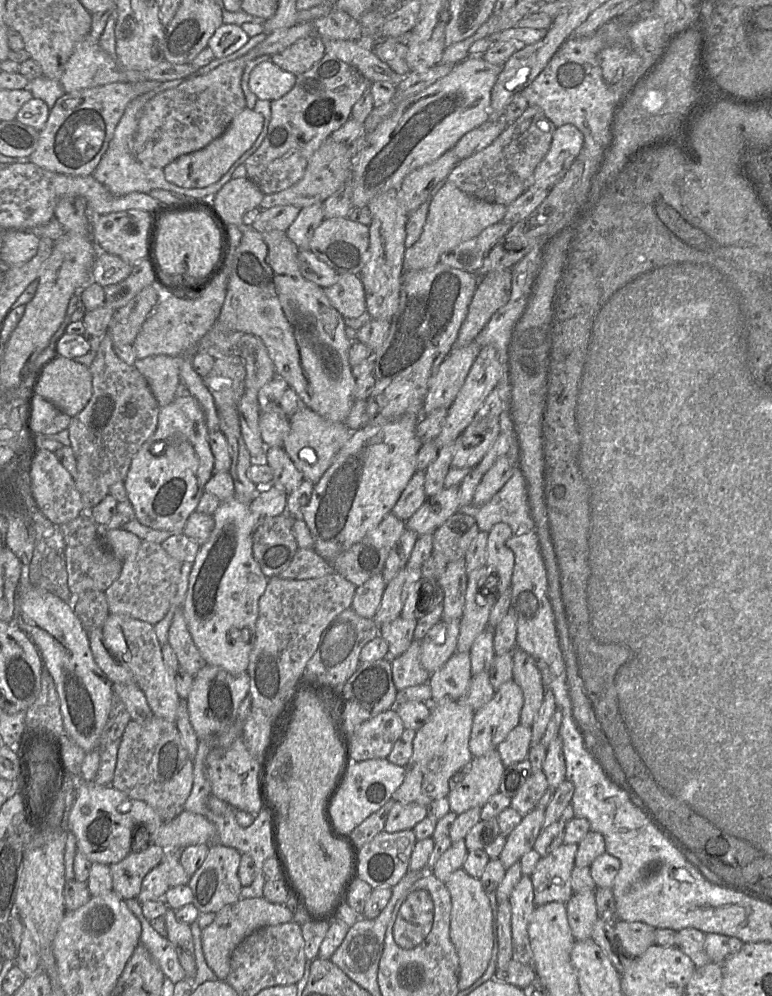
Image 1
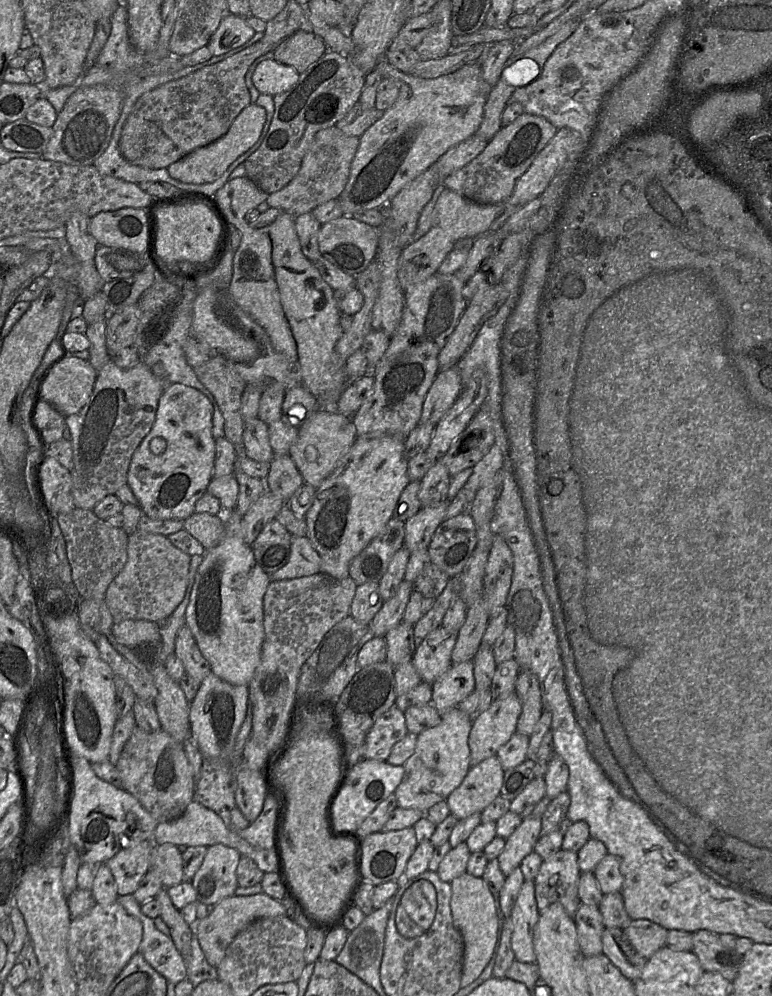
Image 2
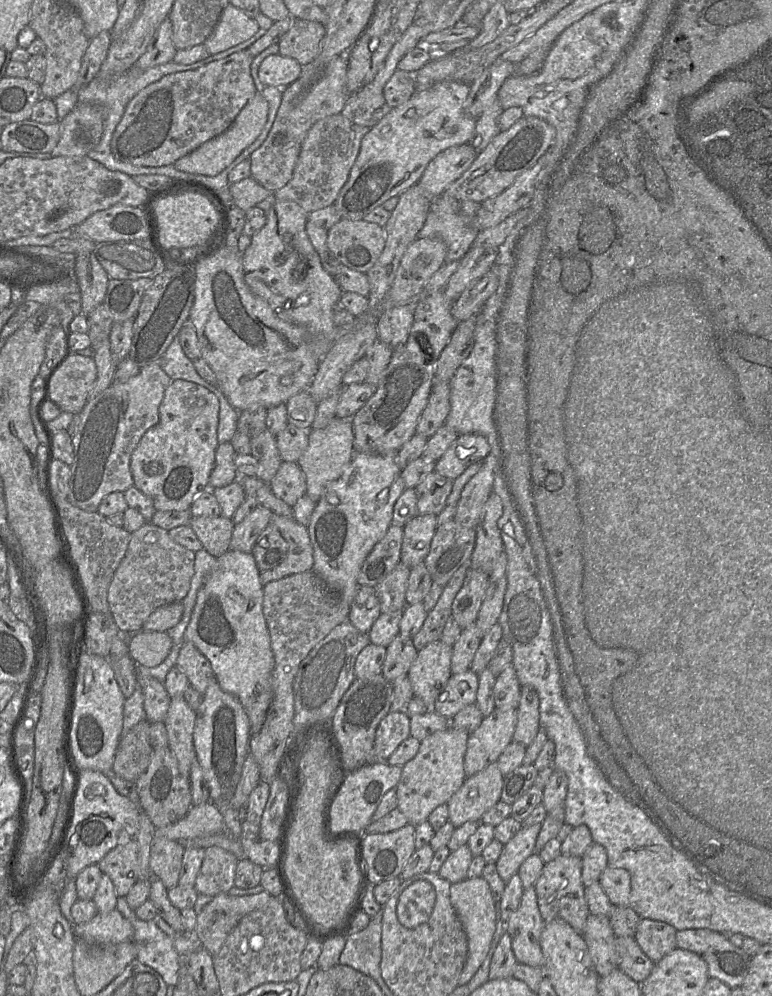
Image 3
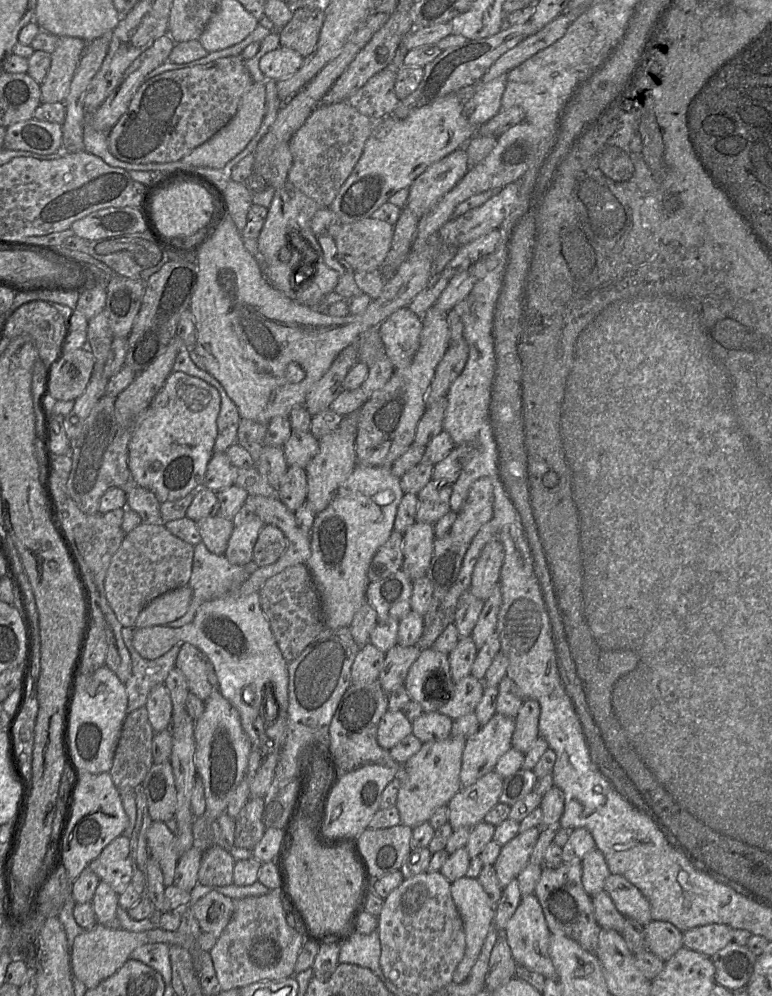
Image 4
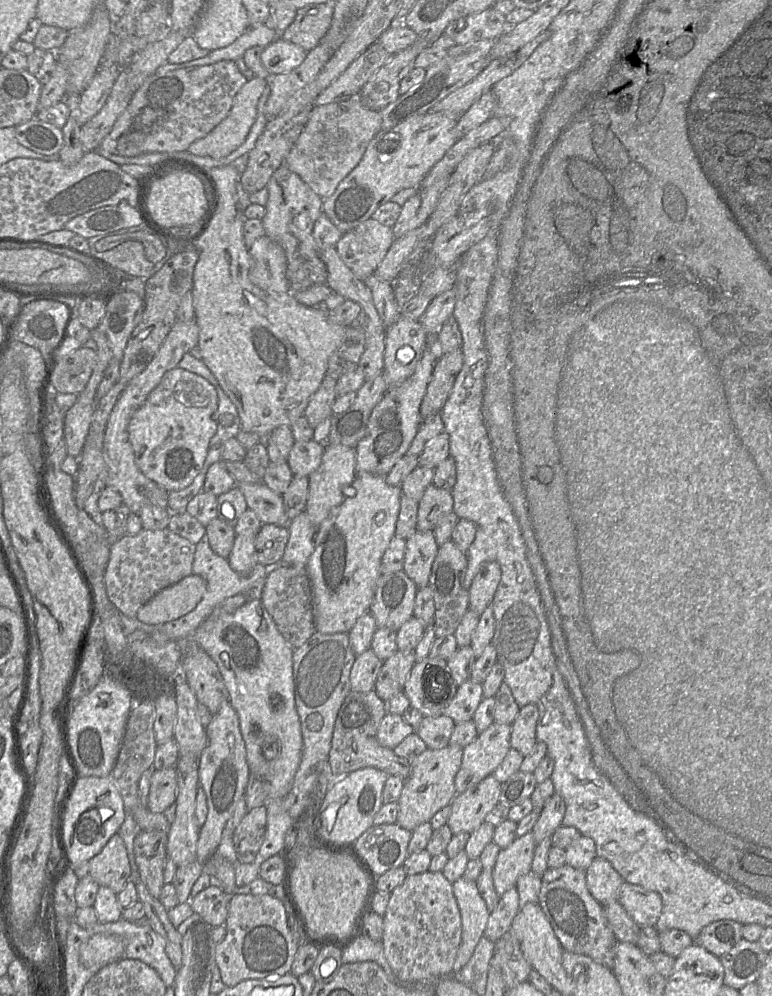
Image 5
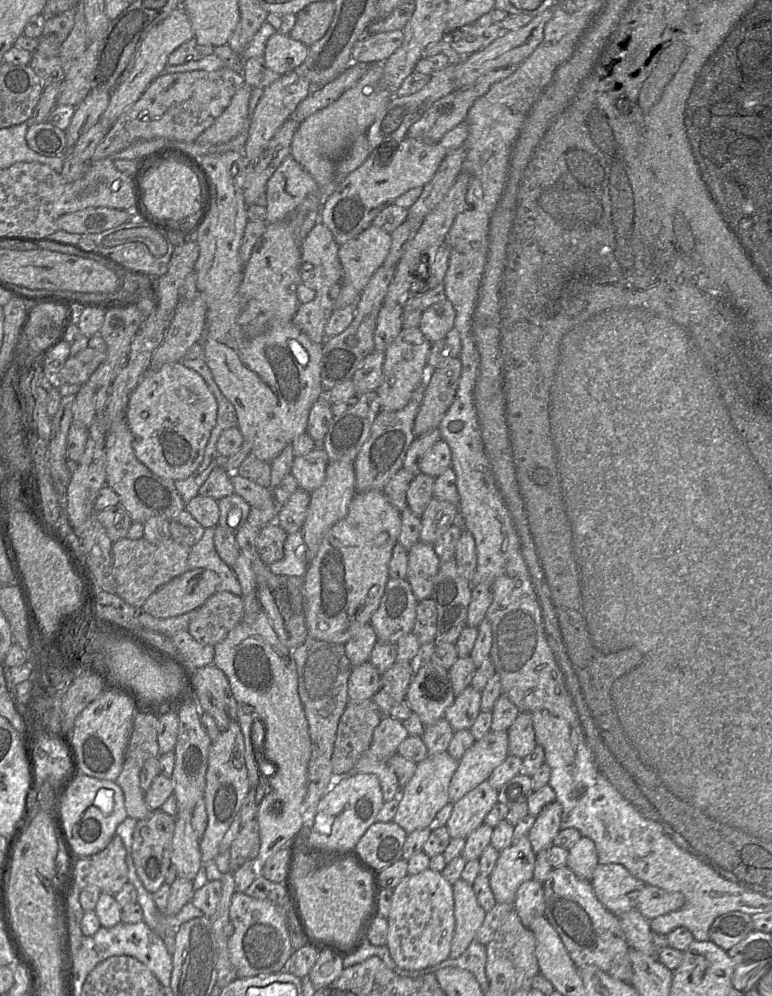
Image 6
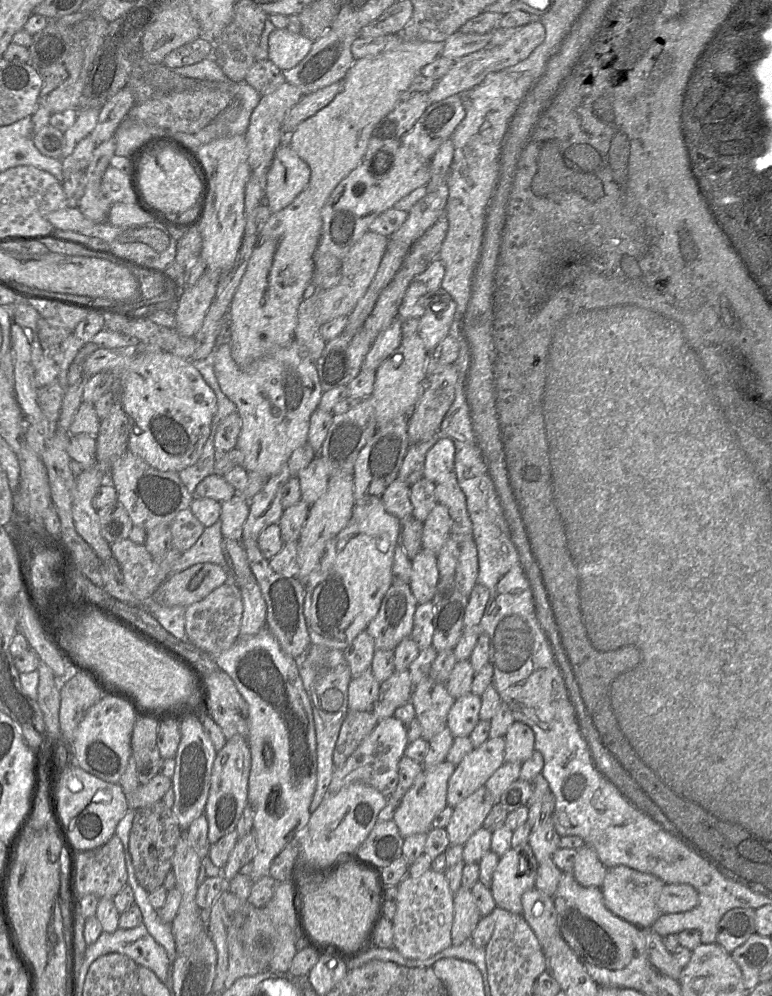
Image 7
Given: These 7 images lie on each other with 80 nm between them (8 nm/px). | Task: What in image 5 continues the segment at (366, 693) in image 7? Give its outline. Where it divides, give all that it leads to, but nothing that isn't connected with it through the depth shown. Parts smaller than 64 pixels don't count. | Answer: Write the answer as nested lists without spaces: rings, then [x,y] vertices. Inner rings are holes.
[[[371,648],[357,656],[350,671],[351,690],[356,692],[373,690],[383,662]]]

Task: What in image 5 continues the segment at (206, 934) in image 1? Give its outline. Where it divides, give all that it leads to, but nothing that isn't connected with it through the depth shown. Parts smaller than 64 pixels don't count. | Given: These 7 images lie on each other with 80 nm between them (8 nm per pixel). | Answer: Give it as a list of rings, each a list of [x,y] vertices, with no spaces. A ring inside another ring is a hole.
[[[210,886],[199,892],[192,900],[191,907],[194,913],[212,927],[225,925],[229,911],[230,895],[223,889]]]

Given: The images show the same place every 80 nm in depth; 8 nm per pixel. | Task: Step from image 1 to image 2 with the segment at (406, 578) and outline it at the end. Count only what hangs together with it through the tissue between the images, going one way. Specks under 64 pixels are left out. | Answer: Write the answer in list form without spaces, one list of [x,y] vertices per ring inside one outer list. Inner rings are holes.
[[[403,580],[396,594],[385,600],[381,609],[370,623],[375,636],[384,637],[385,634],[403,621],[405,608],[409,602],[414,583]]]

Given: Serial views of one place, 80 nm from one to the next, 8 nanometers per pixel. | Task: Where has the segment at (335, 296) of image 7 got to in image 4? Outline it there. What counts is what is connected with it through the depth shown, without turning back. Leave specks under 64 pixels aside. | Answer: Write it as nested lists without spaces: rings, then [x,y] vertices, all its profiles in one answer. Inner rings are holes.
[[[367,217],[343,224],[334,237],[341,257],[354,271],[379,270],[393,238],[393,225]]]

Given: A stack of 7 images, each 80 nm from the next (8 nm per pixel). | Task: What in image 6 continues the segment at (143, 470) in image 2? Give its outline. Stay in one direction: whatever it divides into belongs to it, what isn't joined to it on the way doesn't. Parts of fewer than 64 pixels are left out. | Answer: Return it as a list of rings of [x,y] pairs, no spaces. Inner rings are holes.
[[[180,362],[149,371],[131,392],[126,421],[137,459],[151,472],[173,481],[189,477],[201,464],[216,424],[217,400],[202,376]]]

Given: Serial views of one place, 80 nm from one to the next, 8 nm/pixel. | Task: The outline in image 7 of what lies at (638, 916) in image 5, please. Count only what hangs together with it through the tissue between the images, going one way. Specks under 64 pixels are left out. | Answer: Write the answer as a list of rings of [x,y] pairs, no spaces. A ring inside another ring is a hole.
[[[665,884],[658,899],[662,914],[685,912],[698,904],[698,893],[689,884]]]

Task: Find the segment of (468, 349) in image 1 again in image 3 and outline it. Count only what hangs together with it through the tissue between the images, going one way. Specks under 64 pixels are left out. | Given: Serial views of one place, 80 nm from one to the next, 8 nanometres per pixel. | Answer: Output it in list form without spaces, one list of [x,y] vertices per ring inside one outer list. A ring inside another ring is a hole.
[[[436,382],[431,388],[427,405],[422,412],[416,434],[429,440],[445,424],[450,412],[450,382]]]

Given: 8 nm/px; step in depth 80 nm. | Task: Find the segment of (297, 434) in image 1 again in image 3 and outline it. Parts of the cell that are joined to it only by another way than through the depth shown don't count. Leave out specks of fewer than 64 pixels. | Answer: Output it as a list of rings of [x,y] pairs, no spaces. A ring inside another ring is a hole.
[[[335,417],[324,428],[308,430],[308,446],[297,463],[306,478],[306,494],[316,503],[324,488],[338,479],[354,456],[354,431],[350,418]]]

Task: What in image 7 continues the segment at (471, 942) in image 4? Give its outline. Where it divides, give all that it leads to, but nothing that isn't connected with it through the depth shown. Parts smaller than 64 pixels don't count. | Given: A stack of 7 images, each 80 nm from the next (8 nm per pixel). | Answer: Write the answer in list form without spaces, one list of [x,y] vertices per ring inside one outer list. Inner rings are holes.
[[[461,886],[454,894],[452,945],[458,946],[468,938],[471,938],[481,918],[482,915],[475,903],[471,890]]]

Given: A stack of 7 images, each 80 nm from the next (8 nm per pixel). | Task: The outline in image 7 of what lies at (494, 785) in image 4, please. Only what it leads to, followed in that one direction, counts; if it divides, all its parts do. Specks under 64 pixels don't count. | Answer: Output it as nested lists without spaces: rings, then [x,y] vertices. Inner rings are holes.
[[[486,786],[480,787],[453,808],[452,817],[445,828],[450,846],[464,845],[480,828],[494,803]]]

